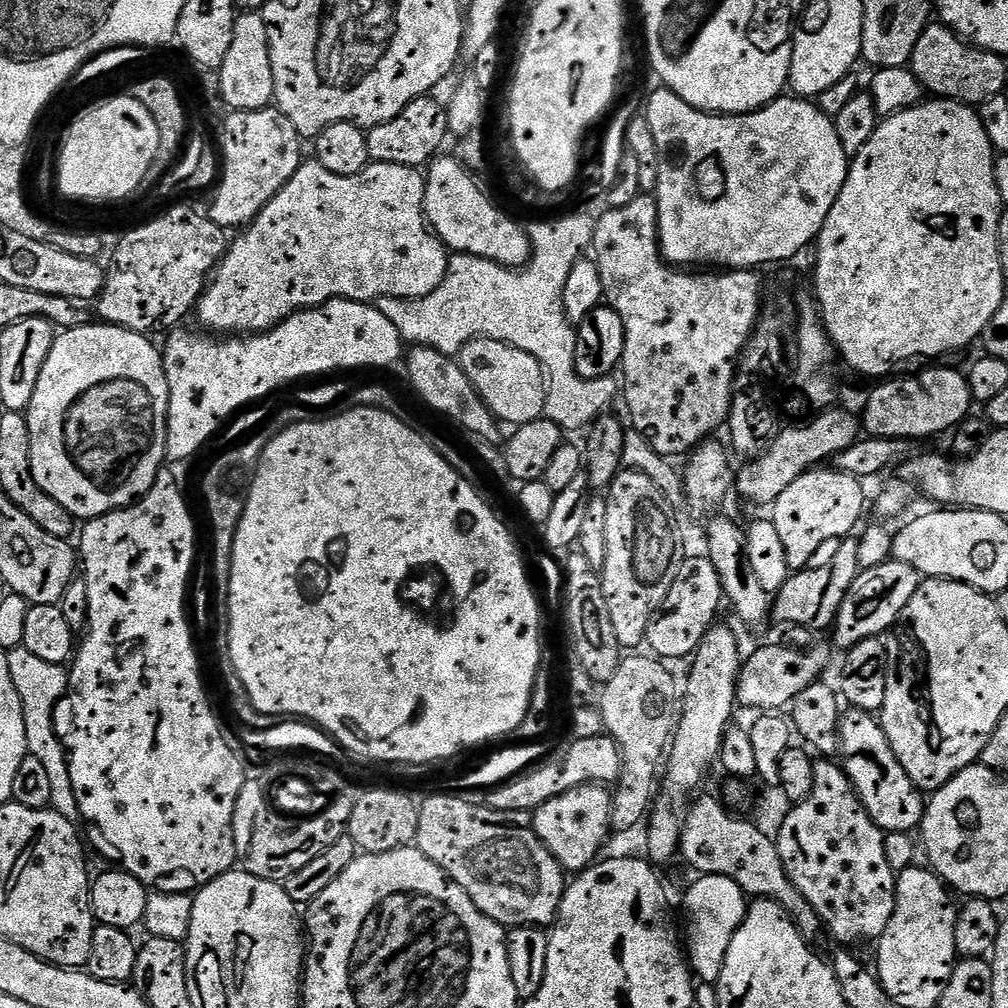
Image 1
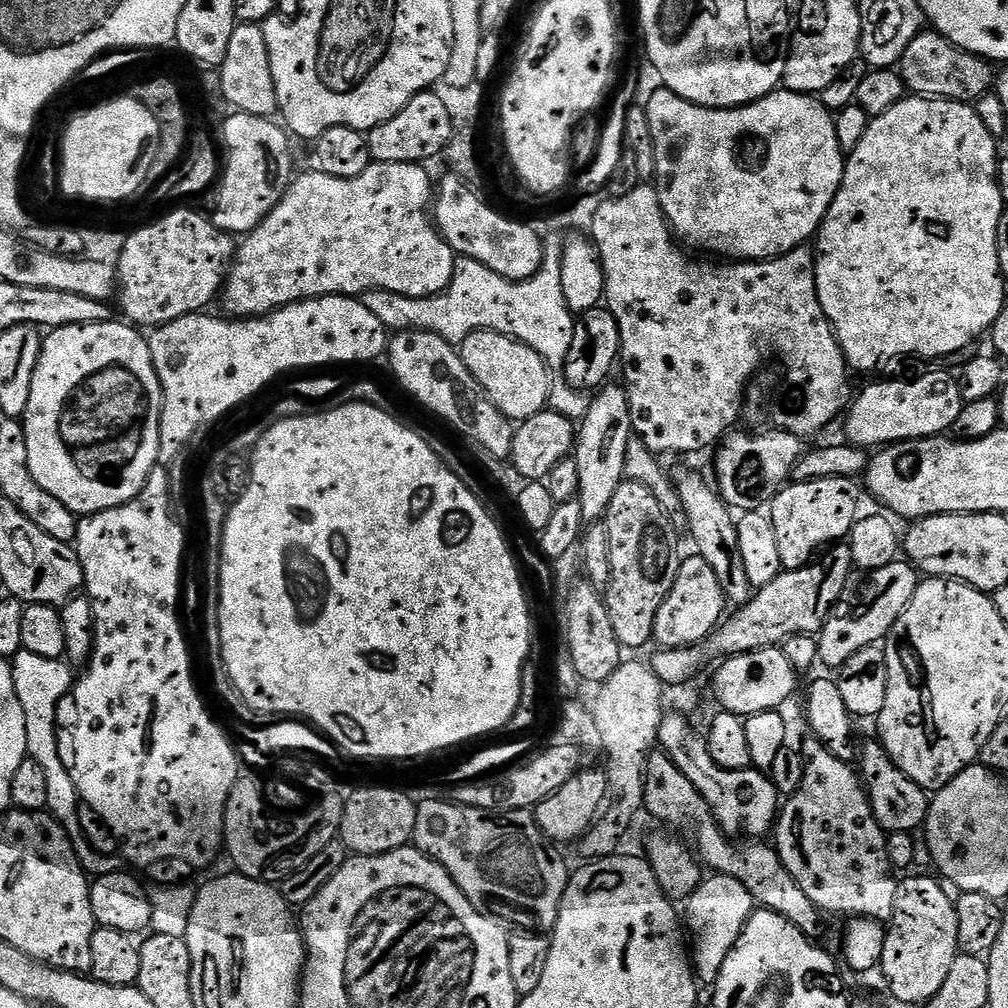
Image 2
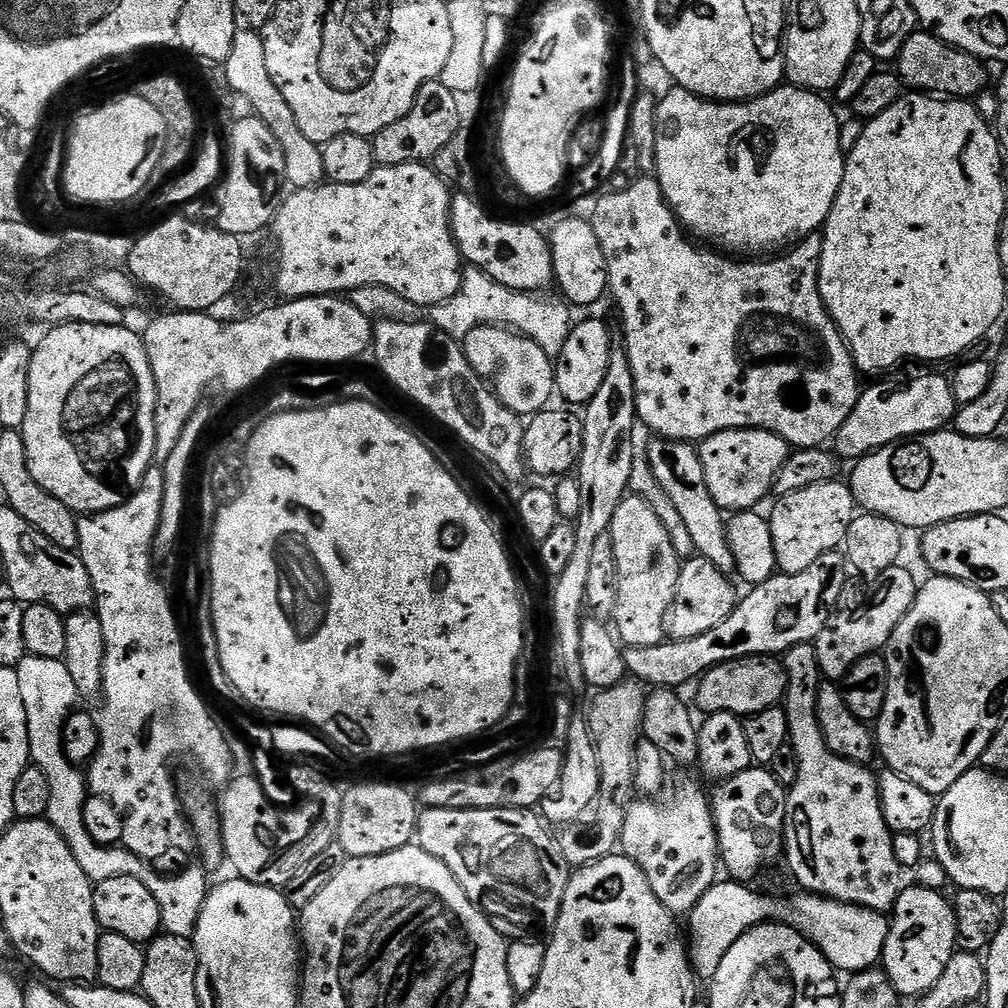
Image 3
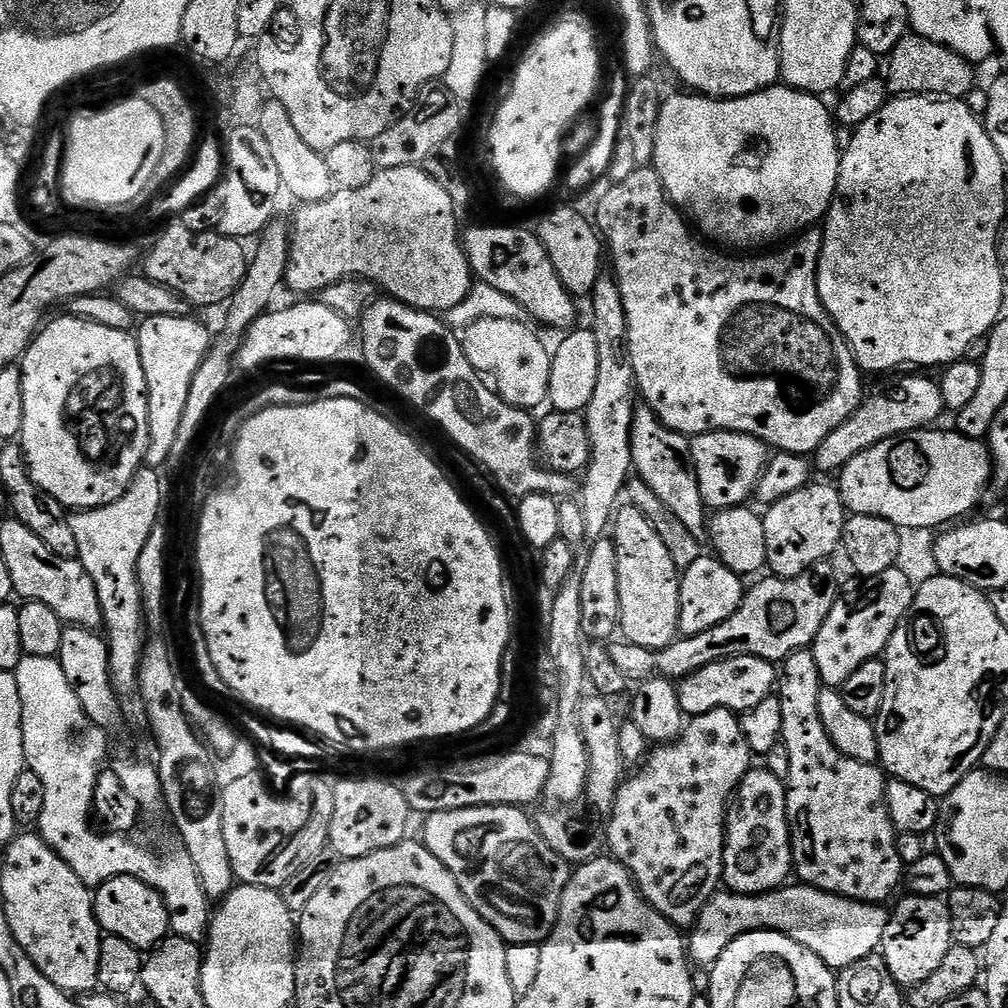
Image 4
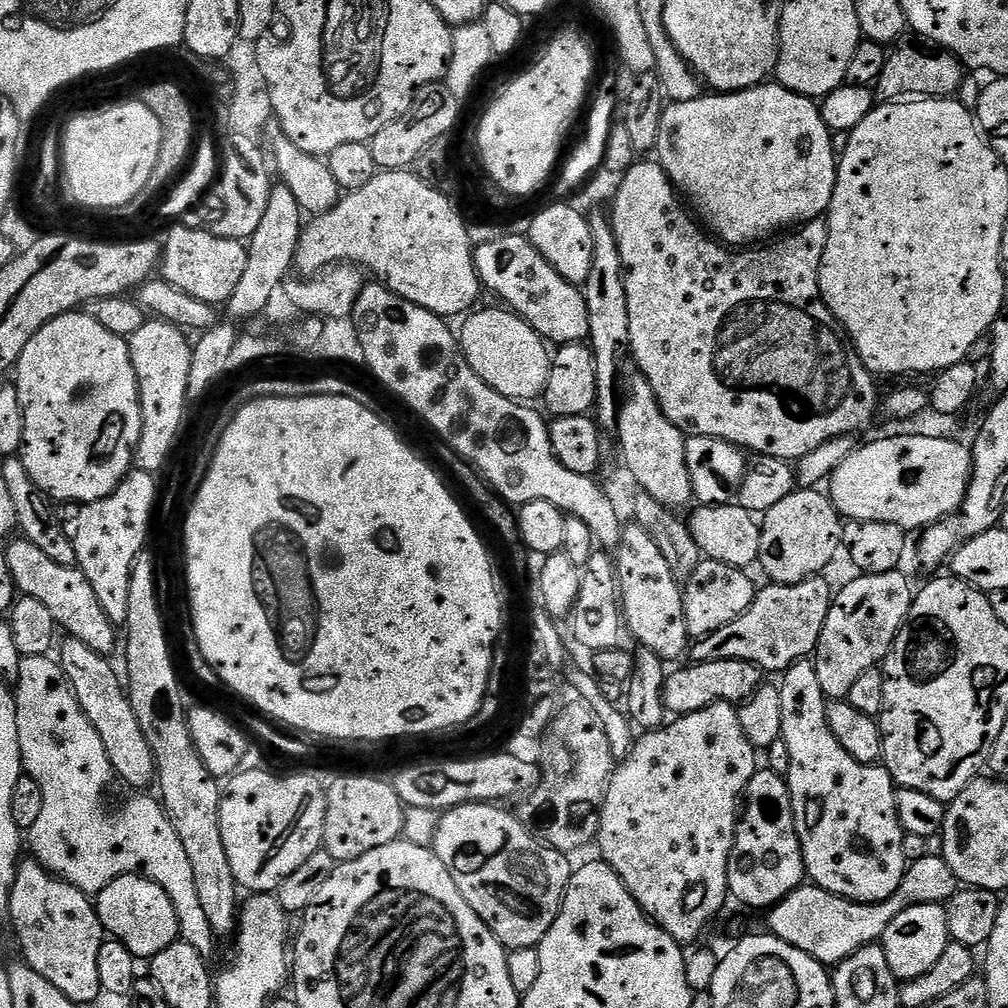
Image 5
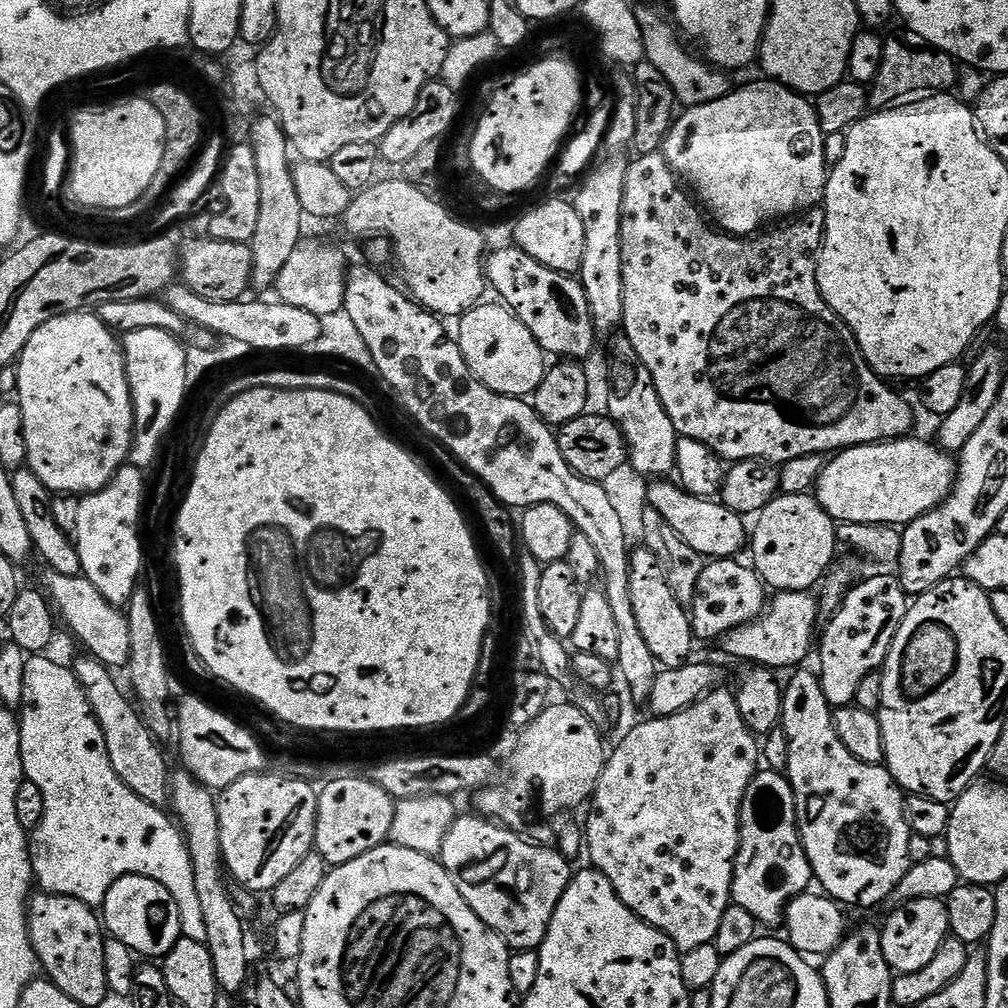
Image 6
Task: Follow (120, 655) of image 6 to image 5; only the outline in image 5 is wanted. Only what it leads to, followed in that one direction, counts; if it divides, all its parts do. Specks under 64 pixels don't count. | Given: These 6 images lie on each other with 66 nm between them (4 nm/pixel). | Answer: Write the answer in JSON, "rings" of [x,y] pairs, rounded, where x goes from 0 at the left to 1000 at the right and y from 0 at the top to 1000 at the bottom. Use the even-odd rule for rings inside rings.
{"rings":[[[16,534],[6,545],[8,561],[12,575],[23,590],[42,597],[54,609],[57,620],[67,626],[66,630],[73,635],[80,635],[93,645],[111,649],[115,643],[115,623],[111,620],[112,612],[104,607],[97,597],[97,589],[93,589],[93,581],[80,567],[78,563],[58,562],[54,554],[46,554],[43,546],[38,546],[29,536]]]}

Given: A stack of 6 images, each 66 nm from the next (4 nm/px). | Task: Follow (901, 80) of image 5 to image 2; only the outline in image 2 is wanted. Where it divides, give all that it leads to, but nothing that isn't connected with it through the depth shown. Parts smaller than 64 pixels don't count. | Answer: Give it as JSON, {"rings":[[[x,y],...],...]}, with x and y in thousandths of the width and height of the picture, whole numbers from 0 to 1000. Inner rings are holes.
{"rings":[[[914,30],[907,42],[899,46],[891,64],[897,86],[904,94],[918,95],[921,99],[949,99],[963,104],[985,90],[984,67],[985,64],[976,57],[946,46],[928,30]]]}

